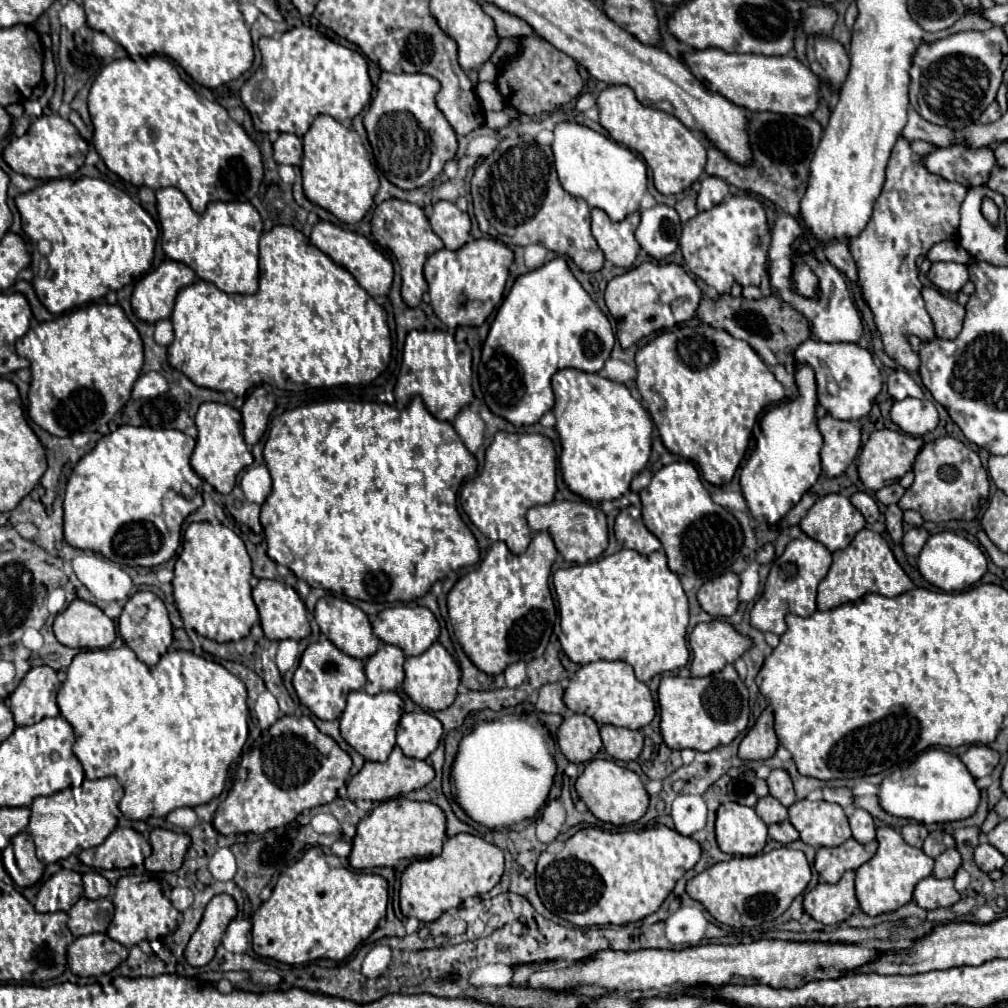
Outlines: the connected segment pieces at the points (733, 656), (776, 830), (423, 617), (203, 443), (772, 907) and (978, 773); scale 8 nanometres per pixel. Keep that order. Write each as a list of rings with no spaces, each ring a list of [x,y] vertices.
[[[712,620],[694,626],[688,636],[692,650],[692,676],[710,676],[722,672],[726,664],[736,662],[746,650],[752,648],[752,638],[734,630],[726,620]]]
[[[786,820],[786,822],[780,822],[780,824],[770,824],[768,826],[768,836],[780,844],[790,844],[794,840],[798,840],[798,830]]]
[[[415,603],[382,610],[372,626],[382,642],[400,646],[406,656],[424,654],[440,636],[436,616],[428,608]]]
[[[204,402],[198,412],[196,412],[196,428],[198,428],[198,438],[196,438],[196,448],[192,454],[192,468],[202,476],[208,484],[212,484],[220,494],[232,492],[236,484],[236,476],[252,466],[254,458],[244,442],[242,434],[242,420],[240,412],[228,404],[218,404],[218,402]]]
[[[776,848],[768,854],[756,856],[734,856],[728,862],[718,862],[694,876],[686,884],[690,898],[704,904],[704,908],[722,924],[742,928],[758,926],[762,922],[776,920],[782,916],[792,900],[800,896],[810,882],[810,864],[802,850]]]
[[[986,744],[970,746],[960,758],[974,778],[984,778],[984,776],[992,774],[996,764],[1000,762],[1000,754]]]

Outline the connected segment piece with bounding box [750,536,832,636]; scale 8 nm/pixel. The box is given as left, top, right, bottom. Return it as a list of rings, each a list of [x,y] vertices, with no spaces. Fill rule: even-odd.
[[[808,536],[792,540],[786,546],[784,554],[774,560],[764,592],[762,592],[762,600],[758,600],[750,612],[750,624],[762,632],[774,632],[780,636],[782,632],[786,632],[784,616],[788,612],[804,616],[804,618],[814,614],[816,612],[816,588],[820,580],[826,576],[830,564],[832,564],[832,554],[828,552],[828,548],[824,548],[824,544]]]

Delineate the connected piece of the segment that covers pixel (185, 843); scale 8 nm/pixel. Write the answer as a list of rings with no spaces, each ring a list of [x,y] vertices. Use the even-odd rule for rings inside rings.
[[[154,828],[150,832],[150,846],[152,846],[152,855],[144,861],[146,870],[176,872],[184,862],[184,854],[190,846],[190,836],[164,828]]]

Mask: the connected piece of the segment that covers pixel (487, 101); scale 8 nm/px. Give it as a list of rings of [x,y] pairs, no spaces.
[[[478,82],[476,94],[478,94],[484,110],[502,110],[504,108],[504,98],[500,96],[494,82]]]

